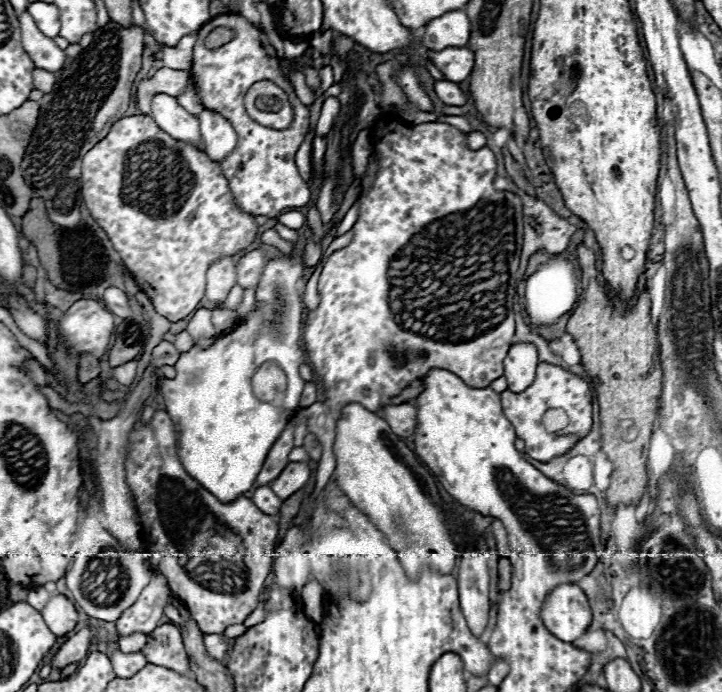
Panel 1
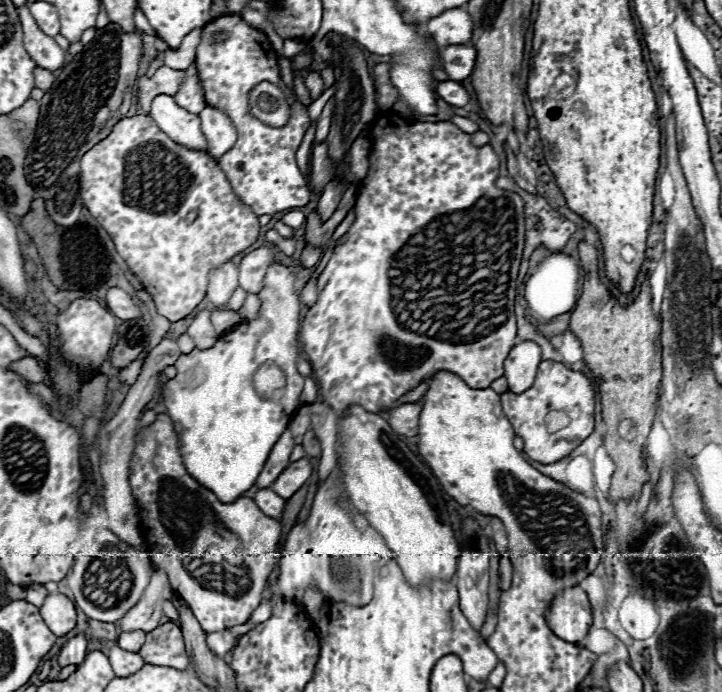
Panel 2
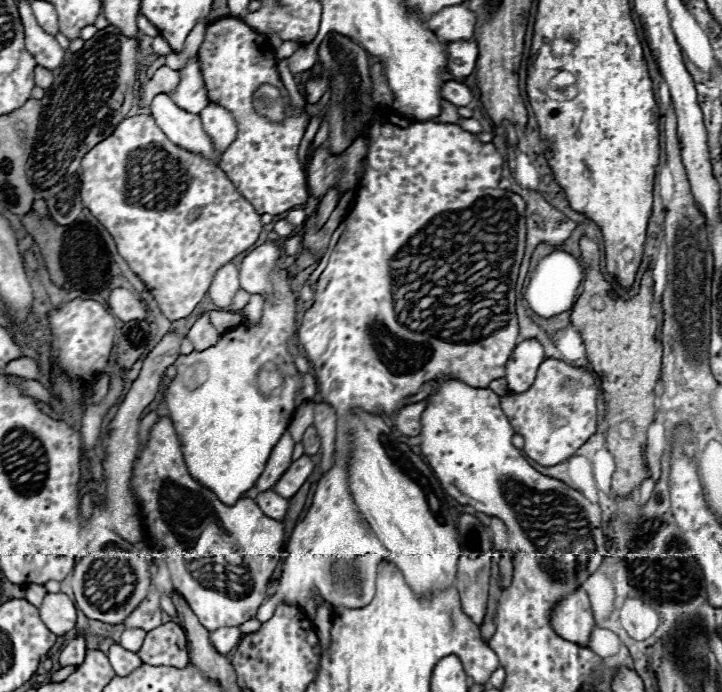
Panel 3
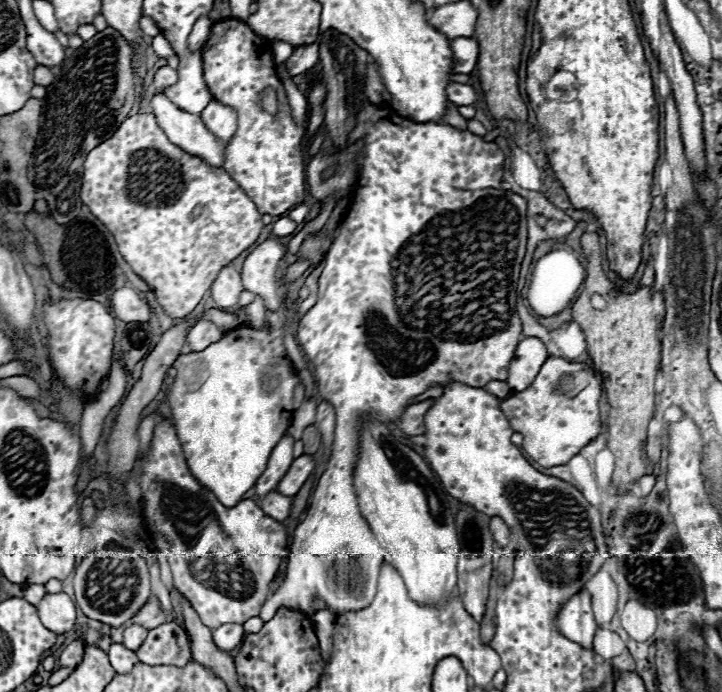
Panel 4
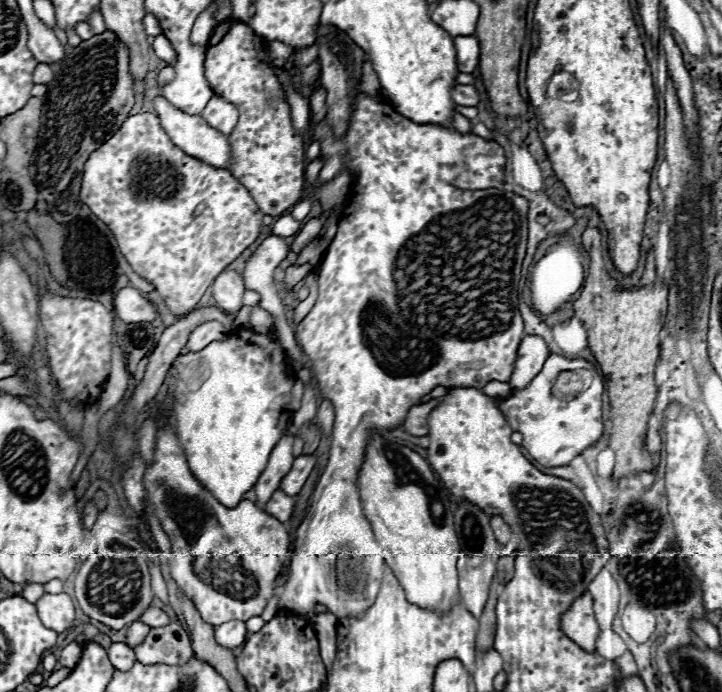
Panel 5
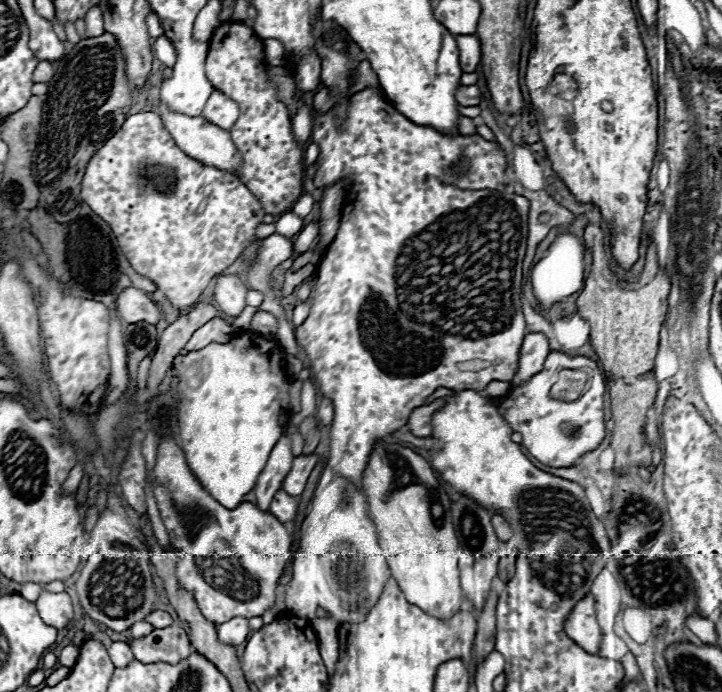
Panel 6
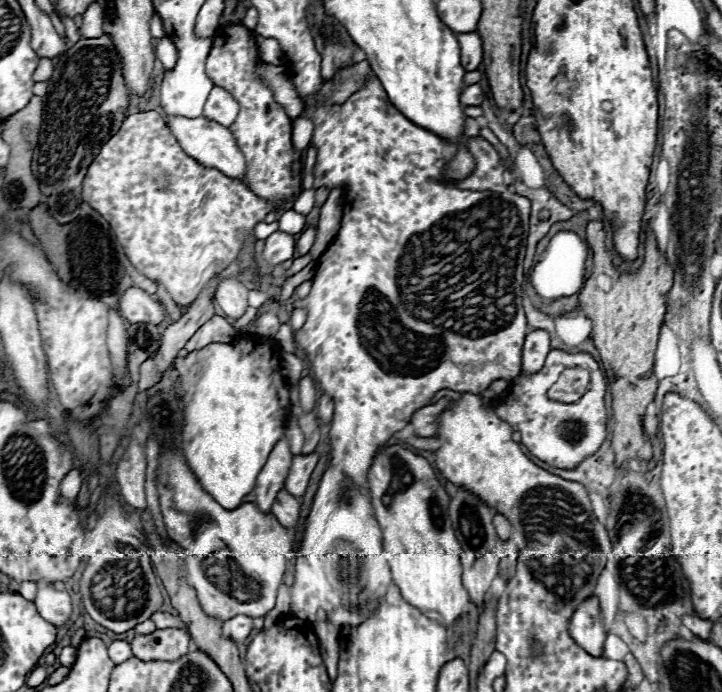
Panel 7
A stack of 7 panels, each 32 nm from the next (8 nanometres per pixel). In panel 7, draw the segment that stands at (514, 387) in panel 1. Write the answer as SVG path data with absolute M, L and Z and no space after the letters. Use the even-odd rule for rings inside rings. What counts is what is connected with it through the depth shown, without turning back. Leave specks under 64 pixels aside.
M534 330L526 336L522 348L522 370L520 376L534 374L544 366L544 360L550 352L550 336L544 330Z

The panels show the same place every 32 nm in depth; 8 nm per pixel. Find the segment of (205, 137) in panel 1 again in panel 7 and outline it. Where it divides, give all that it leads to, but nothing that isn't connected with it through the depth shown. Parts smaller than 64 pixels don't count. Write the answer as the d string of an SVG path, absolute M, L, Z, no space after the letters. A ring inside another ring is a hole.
M214 86L214 96L208 96L204 106L204 118L218 122L220 126L232 126L238 116L238 102L222 88Z

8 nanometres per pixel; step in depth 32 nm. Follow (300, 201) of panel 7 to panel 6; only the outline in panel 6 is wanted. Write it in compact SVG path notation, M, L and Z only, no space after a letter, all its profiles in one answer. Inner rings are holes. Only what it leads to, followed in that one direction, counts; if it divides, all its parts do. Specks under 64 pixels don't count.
M302 194L300 196L300 200L292 206L292 212L296 214L296 216L300 216L300 218L304 218L310 210L312 210L312 204L314 204L314 200L312 200L312 196L310 194Z

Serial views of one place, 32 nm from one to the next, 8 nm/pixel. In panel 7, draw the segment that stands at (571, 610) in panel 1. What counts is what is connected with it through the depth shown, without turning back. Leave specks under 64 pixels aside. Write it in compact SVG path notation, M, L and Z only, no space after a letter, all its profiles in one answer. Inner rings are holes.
M594 596L586 598L576 608L576 612L572 614L572 622L568 624L568 632L576 640L576 644L582 646L588 654L602 656L606 632L604 632L604 626L600 622L598 600Z

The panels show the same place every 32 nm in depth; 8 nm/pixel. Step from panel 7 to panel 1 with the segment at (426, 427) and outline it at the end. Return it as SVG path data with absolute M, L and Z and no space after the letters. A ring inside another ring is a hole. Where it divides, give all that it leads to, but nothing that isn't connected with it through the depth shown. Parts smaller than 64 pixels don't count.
M398 404L382 408L384 420L396 436L410 436L416 428L416 408L412 404Z

